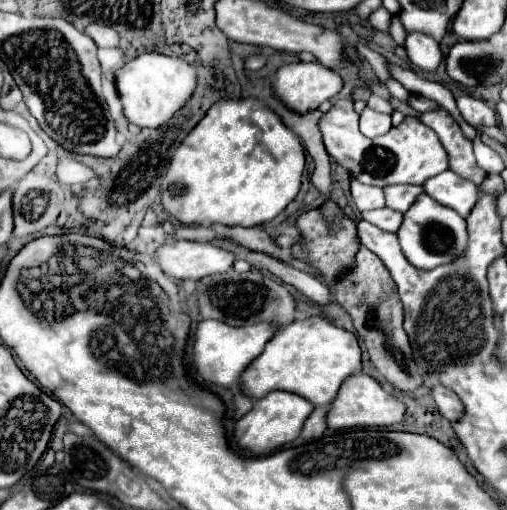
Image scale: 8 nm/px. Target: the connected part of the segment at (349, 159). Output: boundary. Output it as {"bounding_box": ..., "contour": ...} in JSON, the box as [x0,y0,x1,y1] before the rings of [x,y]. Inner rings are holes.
{"bounding_box":[319,100,447,188],"contour":[[[337,100],[331,110],[319,120],[323,144],[329,156],[343,166],[361,184],[385,188],[393,184],[423,184],[425,180],[447,170],[447,154],[437,134],[415,116],[405,116],[399,126],[393,126],[387,134],[367,138],[359,130],[359,114],[353,110],[353,100]]]}

